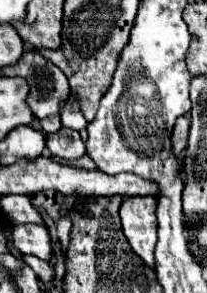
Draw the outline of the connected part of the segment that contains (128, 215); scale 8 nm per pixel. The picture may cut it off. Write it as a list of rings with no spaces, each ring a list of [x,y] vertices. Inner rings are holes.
[[[128,197],[120,207],[124,235],[134,253],[140,255],[150,267],[154,267],[154,245],[158,225],[154,217],[156,205],[156,197]]]

